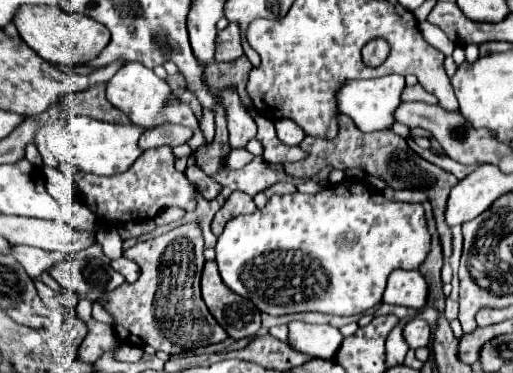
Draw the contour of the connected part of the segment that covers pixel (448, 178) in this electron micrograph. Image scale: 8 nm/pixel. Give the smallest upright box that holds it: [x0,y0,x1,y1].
[285,114,459,258]

